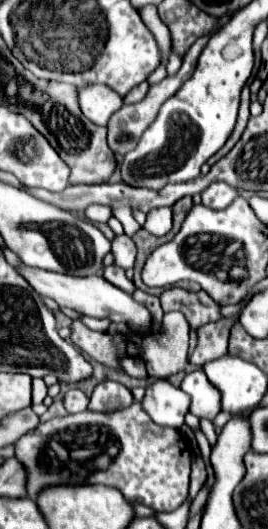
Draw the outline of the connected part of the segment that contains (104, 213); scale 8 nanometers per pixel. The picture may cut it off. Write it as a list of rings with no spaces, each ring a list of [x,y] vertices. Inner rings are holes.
[[[91,204],[91,206],[85,210],[85,214],[87,214],[91,220],[97,220],[97,222],[107,222],[107,220],[113,216],[113,212],[111,212],[109,208],[101,206],[101,204]]]

